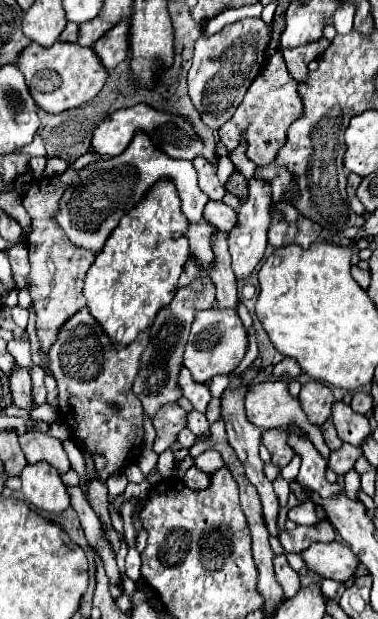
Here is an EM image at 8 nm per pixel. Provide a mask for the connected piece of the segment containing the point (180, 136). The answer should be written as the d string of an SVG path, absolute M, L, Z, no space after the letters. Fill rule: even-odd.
M136 105L136 107L130 107L130 109L120 109L120 111L114 111L110 117L106 117L96 129L94 129L94 135L92 135L92 149L100 155L108 155L108 157L116 157L120 155L128 143L132 141L134 133L142 129L146 131L154 145L158 149L162 149L164 153L168 153L170 157L174 159L188 159L192 161L196 155L202 153L202 141L196 137L192 125L188 121L184 121L182 117L176 117L176 115L166 115L166 113L160 113L152 107L146 107L146 105Z

